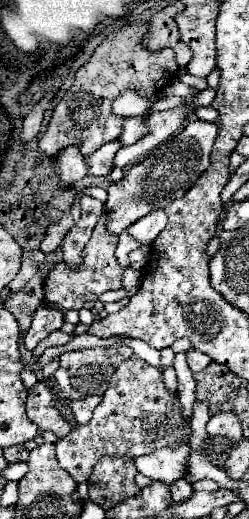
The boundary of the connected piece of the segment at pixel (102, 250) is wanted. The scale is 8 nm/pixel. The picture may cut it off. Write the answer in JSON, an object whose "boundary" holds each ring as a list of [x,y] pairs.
{"boundary":[[[103,212],[91,234],[91,240],[83,248],[83,264],[77,268],[71,268],[69,264],[59,262],[49,270],[49,274],[45,278],[45,300],[59,304],[61,308],[79,310],[79,308],[83,308],[85,300],[95,302],[95,300],[99,300],[99,296],[103,292],[123,288],[123,284],[121,284],[123,268],[115,258],[115,246],[117,246],[117,236],[107,232],[107,212]]]}

